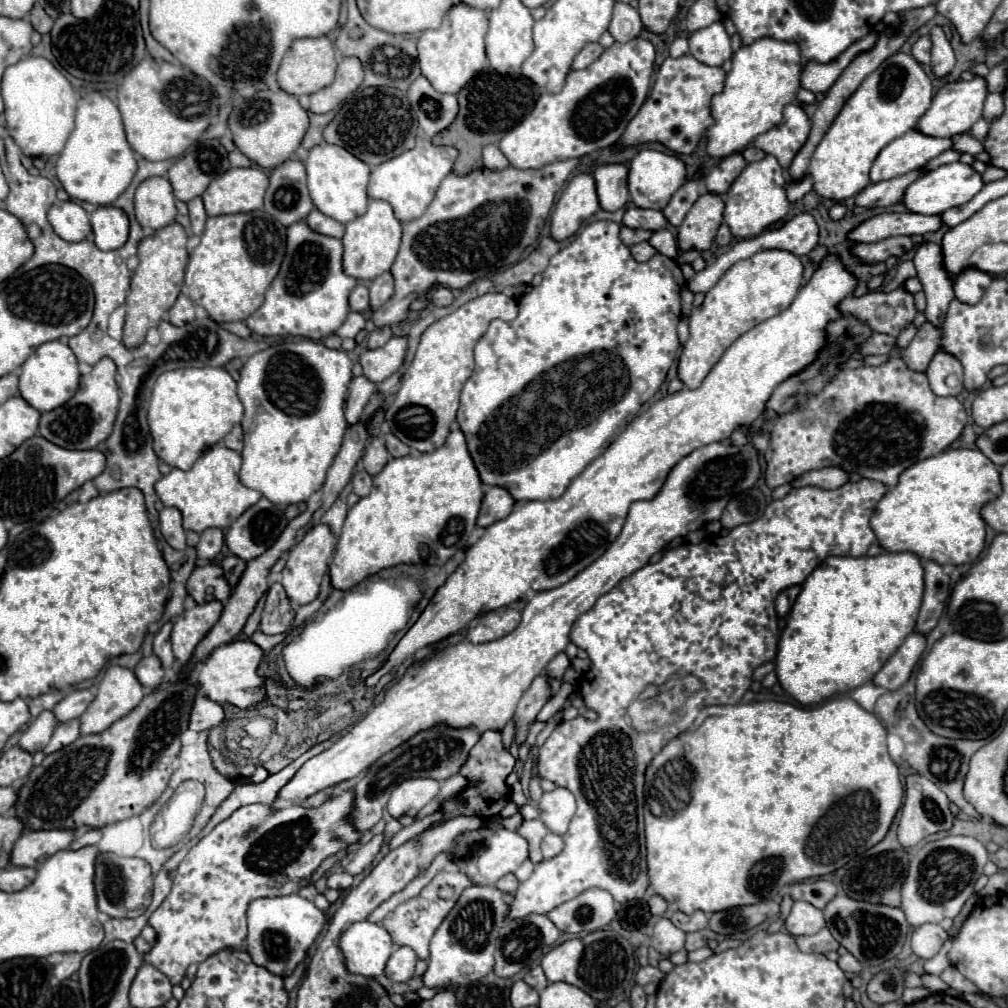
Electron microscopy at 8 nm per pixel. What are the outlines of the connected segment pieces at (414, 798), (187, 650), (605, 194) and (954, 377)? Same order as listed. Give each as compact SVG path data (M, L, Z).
M410 778L404 780L390 796L388 812L392 818L400 818L404 814L416 816L440 790L440 784L432 778Z
M218 600L210 604L198 604L190 610L184 610L172 628L170 642L172 642L172 652L176 662L184 664L192 658L194 648L198 642L212 630L212 626L218 622L222 614L222 604Z
M602 164L594 170L600 206L614 212L628 204L628 166L626 164Z
M938 352L932 358L926 376L938 396L958 396L962 392L962 364L946 352Z

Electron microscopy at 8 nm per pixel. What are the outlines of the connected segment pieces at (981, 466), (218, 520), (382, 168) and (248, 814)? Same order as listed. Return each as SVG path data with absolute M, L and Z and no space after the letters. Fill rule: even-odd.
M950 448L906 468L900 482L874 508L870 524L888 552L912 552L940 565L966 564L976 561L984 550L986 524L980 510L1000 492L1000 472L990 458L978 448Z
M216 444L208 448L188 472L172 468L170 474L162 476L156 484L156 494L160 496L164 506L174 506L182 512L186 530L200 534L206 528L228 528L238 516L242 516L246 508L250 508L250 504L256 504L262 498L258 490L240 484L240 466L242 458L238 452L226 448L224 444Z
M418 136L416 146L410 152L402 152L402 156L394 156L394 160L386 160L386 164L378 164L378 168L372 168L368 194L370 198L390 202L400 222L420 218L434 200L434 194L442 178L446 178L452 172L456 156L458 156L456 148L434 146L428 138Z
M344 792L342 796L338 798L330 798L328 802L324 802L322 806L318 808L304 808L300 804L286 804L286 806L266 806L266 804L250 804L250 806L242 806L240 810L236 810L228 820L224 820L222 824L218 824L208 836L204 836L196 846L192 846L188 850L188 854L184 856L184 860L180 862L178 870L174 872L174 886L172 886L172 892L168 894L168 898L154 910L154 914L150 916L150 926L158 932L158 940L156 944L152 946L152 950L148 950L146 954L142 954L144 958L144 964L150 964L154 968L158 968L160 972L164 972L172 984L180 984L182 978L186 976L186 968L192 964L192 962L204 962L208 956L220 952L220 950L226 950L226 948L234 948L234 950L240 950L244 940L246 940L246 910L248 910L248 904L256 898L264 898L264 896L286 896L286 894L296 894L302 886L306 886L310 882L310 876L314 874L314 870L320 866L320 862L324 858L328 858L330 854L336 854L338 850L346 848L348 844L354 844L358 838L360 838L360 832L350 824L350 812L352 812L352 802L354 802L354 792Z

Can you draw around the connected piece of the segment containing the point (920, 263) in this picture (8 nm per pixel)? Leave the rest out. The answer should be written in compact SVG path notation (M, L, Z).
M934 242L922 244L914 256L914 266L918 270L918 280L922 282L922 290L928 302L924 314L932 324L940 326L946 316L948 304L954 298L954 280L948 276L944 268L942 248Z

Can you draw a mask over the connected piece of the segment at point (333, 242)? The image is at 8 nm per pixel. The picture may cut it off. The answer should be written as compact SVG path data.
M306 222L292 224L280 272L270 284L264 304L246 320L248 328L262 336L302 336L310 340L334 334L350 312L348 294L356 286L356 280L344 274L342 248L338 238L322 236L310 230Z

